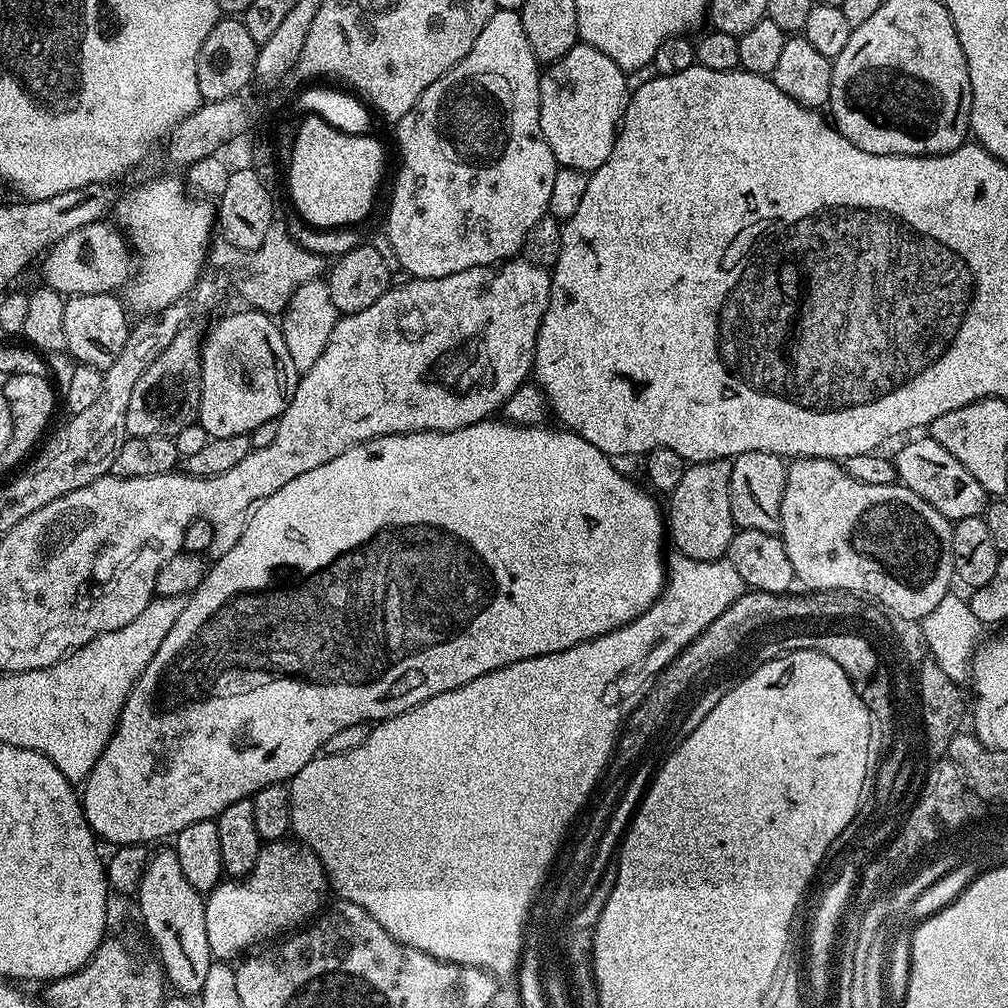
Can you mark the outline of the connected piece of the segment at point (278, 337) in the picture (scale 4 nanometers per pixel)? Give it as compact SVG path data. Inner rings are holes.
M255 310L232 312L209 332L200 350L200 411L198 423L211 439L249 435L262 422L279 420L294 398L298 373L290 358L281 325L271 315Z

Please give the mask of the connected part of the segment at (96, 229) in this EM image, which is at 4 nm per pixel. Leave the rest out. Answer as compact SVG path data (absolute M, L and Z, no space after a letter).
M99 220L90 226L82 226L82 230L66 234L66 238L43 253L43 283L62 293L65 298L82 294L119 293L119 288L121 291L134 275L134 256L123 231L115 223L108 223Z

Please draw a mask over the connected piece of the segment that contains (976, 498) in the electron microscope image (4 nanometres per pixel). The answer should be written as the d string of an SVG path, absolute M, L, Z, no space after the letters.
M920 434L917 440L904 444L894 455L896 466L896 479L899 483L905 484L918 498L930 502L938 514L942 514L950 521L958 521L962 518L974 518L983 516L988 509L990 497L988 491L981 486L978 478L946 450L946 446L938 446L938 442L932 439L931 435Z

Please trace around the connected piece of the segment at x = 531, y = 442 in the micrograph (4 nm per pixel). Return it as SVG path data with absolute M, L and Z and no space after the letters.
M489 418L489 419L486 419L486 420L480 420L480 421L478 421L478 422L477 422L477 423L476 423L476 424L471 424L471 425L470 425L470 426L466 426L466 427L465 427L465 428L459 428L459 429L458 429L458 430L454 430L454 431L453 431L453 432L407 432L407 433L406 433L406 434L398 434L398 435L397 435L397 436L379 436L379 437L378 437L378 438L374 438L374 439L373 439L373 440L367 440L367 441L366 441L366 442L362 442L362 443L361 443L361 444L355 444L355 446L354 446L354 447L352 447L352 448L351 448L351 449L350 449L350 450L346 450L346 451L345 451L345 452L343 452L343 453L342 453L342 454L338 454L338 458L330 458L330 462L326 462L326 463L325 463L325 464L323 464L323 465L322 465L322 466L314 466L314 470L306 470L306 474L298 474L298 478L294 478L294 479L292 479L292 480L291 480L291 482L286 482L286 486L282 486L282 490L274 490L274 494L270 494L270 498L266 498L266 499L265 499L265 500L262 500L262 501L260 501L260 503L259 503L259 504L257 504L257 505L256 505L256 507L255 507L255 508L253 508L253 509L252 509L252 511L251 511L251 513L250 513L250 515L249 515L249 518L248 518L248 524L247 524L247 526L246 526L246 527L245 527L245 528L244 528L244 529L243 529L243 530L242 530L242 538L238 538L238 542L234 542L234 546L230 546L230 550L226 550L226 554L222 554L222 555L221 555L221 556L217 556L217 557L215 557L215 560L214 560L214 563L216 563L216 565L214 565L214 566L213 566L213 568L212 568L212 565L211 565L211 567L209 567L209 568L208 568L208 569L207 569L207 571L205 571L205 574L204 574L204 581L203 581L203 582L201 582L201 584L200 584L200 585L198 585L198 587L196 587L196 588L195 588L195 590L193 590L193 592L191 592L191 593L190 593L190 595L189 595L189 596L188 596L188 597L187 597L187 599L185 599L185 600L184 600L184 609L183 609L183 610L182 610L182 614L178 614L178 622L174 622L174 626L170 626L170 634L166 634L166 638L162 638L162 646L158 646L158 651L157 651L157 652L155 652L155 654L154 654L154 658L150 658L150 666L146 666L146 670L142 670L142 674L141 674L141 675L140 675L140 677L139 677L139 678L138 678L138 682L137 682L137 683L136 683L136 685L134 685L134 687L132 687L132 689L131 689L131 690L130 690L130 694L129 694L129 695L128 695L128 697L127 697L127 698L126 698L126 702L125 702L125 703L124 703L124 705L123 705L123 706L122 706L122 714L121 714L121 715L120 715L120 720L119 720L119 721L118 721L118 723L117 723L117 724L116 724L116 729L115 729L115 730L114 730L114 734L113 734L113 735L112 735L112 737L111 737L111 738L110 738L110 742L109 742L109 743L108 743L108 744L107 744L107 746L106 746L106 747L104 747L104 749L103 749L103 750L102 750L102 754L101 754L101 755L100 755L100 757L99 757L99 758L98 758L98 762L94 762L94 770L90 770L90 774L89 774L89 775L88 775L88 778L87 778L87 780L85 780L85 781L83 781L83 784L82 784L82 803L83 803L83 806L84 806L84 813L85 813L85 814L86 814L86 822L87 822L87 823L88 823L88 825L89 825L89 826L90 826L90 827L91 827L91 828L92 828L92 830L93 830L93 833L95 833L95 835L96 835L96 836L97 836L97 837L99 837L99 839L100 839L100 840L101 840L101 841L104 841L104 840L109 840L109 842L110 842L110 843L112 843L112 846L119 846L119 845L121 845L121 844L142 844L142 845L145 845L145 846L148 846L148 845L151 845L151 843L150 843L150 842L151 842L151 840L164 840L164 839L166 839L166 838L167 838L167 836L168 836L168 839L169 839L169 838L172 838L172 837L175 837L175 835L176 835L176 833L178 833L178 832L181 832L181 831L182 831L182 829L183 829L183 828L185 828L185 827L186 827L186 826L194 826L194 822L202 822L202 821L203 821L203 820L215 820L215 819L216 819L216 817L217 817L217 816L220 816L220 815L221 815L221 814L222 814L222 810L226 810L226 806L230 806L230 805L231 805L231 804L233 804L233 803L234 803L234 802L238 802L238 801L239 801L239 800L247 800L247 799L249 799L249 798L251 798L251 797L253 797L253 796L255 796L255 795L256 795L256 792L257 792L257 791L258 791L258 790L262 790L262 789L263 789L263 788L265 788L265 787L266 787L266 786L270 786L270 785L271 785L271 784L284 784L284 783L285 783L285 782L290 782L290 781L292 781L292 780L293 780L293 779L294 779L294 777L295 777L295 776L296 776L296 775L297 775L297 774L298 774L298 770L302 770L302 766L306 766L306 765L307 765L307 764L308 764L308 763L309 763L309 762L311 762L311 760L314 760L314 759L316 759L316 757L317 757L317 756L319 756L319 755L321 755L321 752L322 752L322 749L323 749L323 746L324 746L324 744L325 744L325 743L326 743L326 741L328 741L328 739L329 739L329 738L330 738L330 737L332 737L332 736L333 736L333 734L334 734L334 733L335 733L335 732L336 732L336 731L338 731L338 730L343 730L343 729L344 729L344 728L345 728L345 727L346 727L346 726L358 726L358 725L359 725L359 724L366 724L366 725L371 725L371 724L372 724L372 723L373 723L373 722L379 722L379 721L382 721L382 720L388 720L388 719L390 719L390 717L392 717L392 716L397 716L397 715L398 715L398 714L402 714L402 713L403 713L403 712L405 712L405 711L406 711L406 710L410 710L410 709L411 709L411 708L413 708L413 707L414 707L414 706L418 706L418 705L419 705L419 704L421 704L421 703L422 703L422 702L426 702L426 701L427 701L427 700L429 700L429 699L430 699L430 698L434 698L434 697L435 697L435 696L437 696L437 695L438 695L438 694L446 694L446 690L454 690L454 689L455 689L455 688L457 688L457 687L458 687L458 686L466 686L466 682L474 682L474 678L482 678L482 674L490 674L490 673L491 673L491 672L493 672L493 671L494 671L494 670L498 670L498 669L499 669L499 668L501 668L501 667L502 667L502 666L510 666L510 665L511 665L511 664L513 664L513 663L514 663L514 662L522 662L522 661L523 661L523 660L525 660L525 659L526 659L526 658L534 658L534 657L535 657L535 656L545 656L545 655L546 655L546 654L554 654L554 653L555 653L555 652L561 652L561 651L562 651L562 650L566 650L566 649L567 649L567 648L573 648L573 647L574 647L574 646L578 646L578 645L579 645L579 644L581 644L581 643L582 643L582 642L586 642L586 641L587 641L587 640L593 640L593 639L594 639L594 638L598 638L598 637L599 637L599 636L604 636L604 635L606 635L606 634L607 634L607 633L608 633L608 632L613 632L613 631L614 631L614 629L615 629L615 628L621 628L621 627L622 627L622 626L626 626L626 625L627 625L627 624L628 624L628 623L630 623L630 622L631 622L631 620L633 620L633 619L634 619L634 618L638 618L638 617L639 617L639 616L640 616L640 615L641 615L641 614L643 614L643 612L645 612L645 610L646 610L646 609L648 609L648 608L649 608L649 606L650 606L650 605L652 605L652 603L654 603L654 602L655 602L655 600L656 600L656 599L657 599L657 598L659 598L659 596L660 596L660 592L661 592L661 590L662 590L662 589L664 589L664 582L665 582L665 579L666 579L666 551L665 551L665 552L664 552L664 540L665 540L665 544L666 544L666 520L665 520L665 517L664 517L664 516L663 516L663 515L662 515L662 508L661 508L661 505L660 505L660 508L659 508L659 506L658 506L658 505L656 505L656 500L655 500L655 498L656 498L656 499L657 499L657 497L656 497L656 496L655 496L655 495L652 495L652 496L653 496L653 497L652 497L652 496L647 496L647 494L646 494L646 493L644 493L644 492L643 492L643 490L642 490L642 489L640 489L640 488L639 488L639 486L638 486L638 485L636 485L636 484L635 484L635 482L634 482L634 481L632 481L632 480L627 480L627 478L626 478L626 477L624 477L624 476L623 476L623 474L622 474L622 473L620 473L620 472L619 472L619 470L618 470L618 469L616 469L616 468L615 468L615 466L614 466L614 465L612 465L612 464L615 464L615 463L614 463L614 460L613 460L613 457L611 457L611 456L608 456L608 455L607 455L607 454L605 454L605 452L603 452L603 451L602 451L602 450L598 450L598 446L594 446L594 445L593 445L593 444L591 444L591 443L590 443L590 442L586 442L586 438L582 438L582 437L581 437L581 436L579 436L579 434L578 434L578 433L576 433L576 432L569 432L569 431L567 431L567 430L561 430L561 429L560 429L560 428L559 428L559 427L556 427L556 428L557 428L557 429L556 429L556 428L548 428L548 427L549 427L549 426L525 426L525 425L522 425L522 424L513 424L513 423L511 423L511 422L505 422L505 421L504 421L504 420L503 420L503 419L500 419L500 418Z

